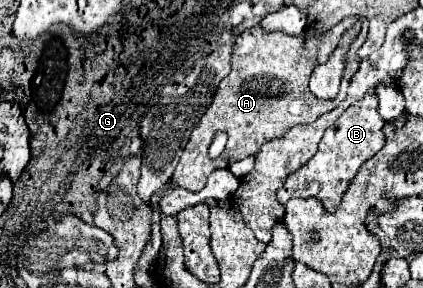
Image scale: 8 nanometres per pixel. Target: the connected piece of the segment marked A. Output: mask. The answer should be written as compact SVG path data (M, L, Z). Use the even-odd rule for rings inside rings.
M352 16L332 26L322 36L314 34L314 30L304 30L304 34L298 34L298 36L290 36L280 30L268 32L268 30L262 30L260 24L254 26L252 30L238 34L232 48L232 70L220 82L210 108L206 108L200 122L194 126L190 140L182 152L182 158L174 170L172 182L190 192L200 192L206 186L206 178L210 176L210 172L218 168L226 168L238 160L244 160L256 154L256 150L260 150L264 142L282 136L292 126L310 124L324 112L330 112L332 108L336 108L346 98L346 88L349 87L352 76L360 66L358 50L366 40L366 32L368 32L368 20ZM356 20L362 20L362 32L352 42L347 54L339 93L333 100L320 100L308 90L312 68L317 63L328 60L330 52L334 50L336 42L342 38L344 30L348 30ZM218 130L228 134L228 144L216 160L210 160L208 144L212 142L212 136Z

